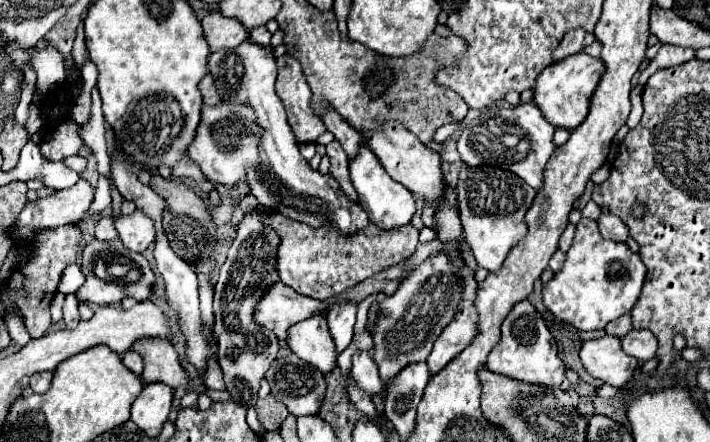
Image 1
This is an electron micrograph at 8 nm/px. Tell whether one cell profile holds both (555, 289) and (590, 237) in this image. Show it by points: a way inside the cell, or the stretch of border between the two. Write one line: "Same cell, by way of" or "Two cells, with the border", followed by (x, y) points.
Same cell, by way of (585, 269)

